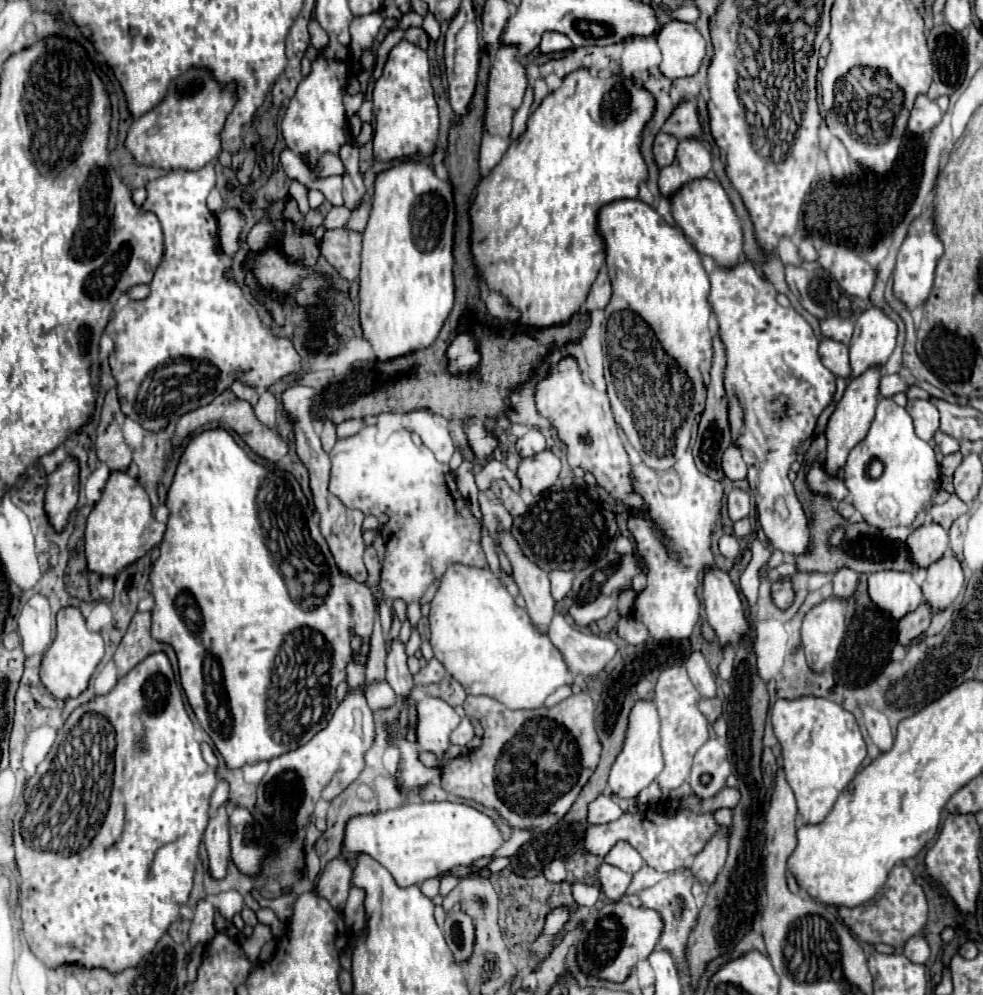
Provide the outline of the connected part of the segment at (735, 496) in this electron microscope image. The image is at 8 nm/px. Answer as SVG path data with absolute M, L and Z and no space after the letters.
M734 488L728 494L728 516L730 516L730 520L736 522L736 520L746 518L748 510L750 510L750 496L748 496L748 492L744 492L740 488Z

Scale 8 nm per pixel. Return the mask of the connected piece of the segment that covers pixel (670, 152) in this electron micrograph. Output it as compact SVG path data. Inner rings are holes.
M660 132L654 140L654 158L658 168L664 168L668 164L672 164L672 160L676 158L676 148L678 148L678 140L672 134L664 134Z

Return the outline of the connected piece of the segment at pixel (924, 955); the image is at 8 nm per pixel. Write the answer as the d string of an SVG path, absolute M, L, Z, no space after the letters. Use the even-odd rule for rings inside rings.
M922 934L912 936L906 944L904 944L904 954L914 962L914 964L924 964L930 956L930 946L926 942L926 938Z

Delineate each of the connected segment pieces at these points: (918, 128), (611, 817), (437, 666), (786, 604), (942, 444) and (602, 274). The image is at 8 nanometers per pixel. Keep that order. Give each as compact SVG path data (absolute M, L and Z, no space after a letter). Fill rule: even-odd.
M918 96L916 104L910 112L910 122L908 122L908 130L914 136L922 136L926 132L930 132L932 128L936 128L942 120L942 112L938 108L938 104L934 100L930 100L928 96Z
M606 794L598 796L590 806L588 806L588 822L590 824L608 824L614 822L622 816L622 808L618 802Z
M432 658L416 676L414 676L414 682L422 682L422 684L430 684L430 682L440 682L442 678L444 678L444 674L446 674L446 670L444 670L444 666L436 660L436 658Z
M784 576L774 580L770 594L772 594L772 602L774 602L780 610L790 608L790 606L792 606L792 602L794 602L794 596L796 596L792 582L790 582L788 578L784 578Z
M938 430L938 432L934 434L934 440L936 440L936 444L938 444L938 448L942 450L944 456L958 452L958 440L952 438L952 436L948 436L946 432L940 432L940 430Z
M602 268L598 272L598 278L594 280L590 292L588 292L588 298L586 298L586 308L588 310L594 310L594 308L606 308L608 302L610 302L610 280L608 280L608 270Z

